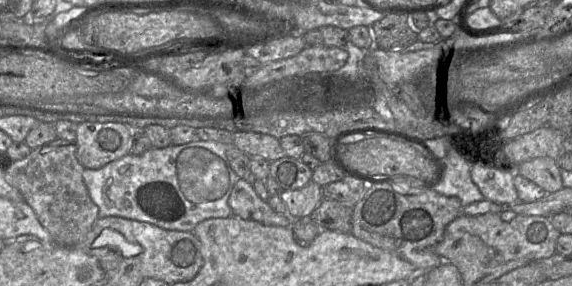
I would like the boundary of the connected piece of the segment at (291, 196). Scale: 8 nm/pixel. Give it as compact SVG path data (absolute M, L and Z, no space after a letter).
M310 181L296 190L286 190L280 195L292 219L309 218L323 200L322 187Z

